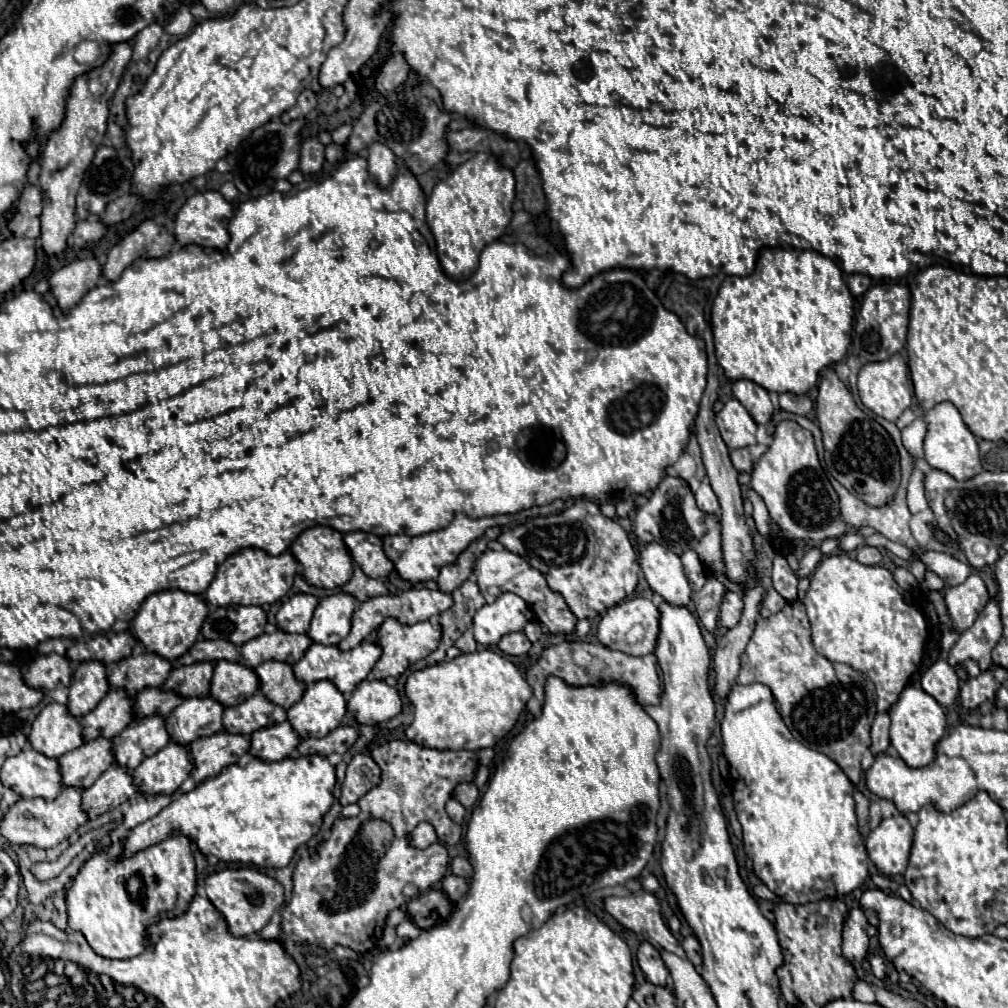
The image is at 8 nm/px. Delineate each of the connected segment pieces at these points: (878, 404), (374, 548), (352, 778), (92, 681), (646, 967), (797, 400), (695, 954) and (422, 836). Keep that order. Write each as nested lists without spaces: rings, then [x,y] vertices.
[[[894,354],[884,362],[866,364],[858,374],[858,390],[860,390],[860,400],[866,408],[870,408],[876,416],[888,422],[896,422],[912,402],[912,392],[908,384],[908,366],[904,358],[900,354]]]
[[[348,532],[344,542],[350,550],[350,556],[370,578],[386,578],[394,570],[392,560],[384,554],[380,536],[370,532]]]
[[[358,754],[352,758],[352,762],[346,768],[346,780],[342,786],[342,806],[346,806],[346,802],[358,802],[366,792],[370,792],[370,788],[378,786],[378,780],[382,776],[382,770],[378,768],[378,764],[372,760],[372,756],[368,754]]]
[[[98,660],[78,664],[68,696],[68,708],[76,718],[86,716],[102,700],[102,696],[106,696],[106,692],[110,690],[106,676],[106,664]]]
[[[642,942],[636,954],[638,966],[640,970],[646,974],[646,978],[654,984],[654,986],[666,986],[666,978],[668,978],[668,970],[658,954],[658,950],[650,944],[650,942]]]
[[[780,394],[780,408],[798,416],[806,416],[812,410],[812,402],[808,396],[794,396],[794,394]]]
[[[688,936],[688,938],[684,938],[682,948],[684,948],[688,960],[690,960],[696,968],[700,968],[700,966],[702,966],[702,948],[700,948],[700,942],[696,940],[696,936]]]
[[[420,822],[414,832],[412,832],[412,844],[416,848],[426,848],[430,844],[434,844],[438,838],[436,838],[436,832],[434,828],[428,824],[428,822]]]

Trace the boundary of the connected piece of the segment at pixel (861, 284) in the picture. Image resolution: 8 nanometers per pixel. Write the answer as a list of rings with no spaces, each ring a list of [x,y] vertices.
[[[852,274],[852,276],[846,276],[846,284],[852,292],[852,296],[862,296],[866,294],[866,288],[872,286],[872,280],[868,276],[862,276],[862,274]]]

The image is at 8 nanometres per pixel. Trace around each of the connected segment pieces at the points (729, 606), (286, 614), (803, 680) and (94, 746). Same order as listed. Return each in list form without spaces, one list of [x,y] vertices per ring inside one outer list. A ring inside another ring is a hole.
[[[726,592],[722,606],[720,606],[720,624],[726,628],[734,628],[738,624],[742,612],[742,598],[736,592]]]
[[[310,594],[290,596],[276,614],[278,626],[286,632],[308,632],[316,606],[318,606],[316,596]]]
[[[794,600],[770,618],[760,618],[740,660],[742,668],[738,684],[766,684],[776,698],[778,712],[790,734],[800,744],[832,758],[846,772],[852,784],[860,784],[860,760],[870,746],[870,724],[876,716],[876,690],[864,672],[846,664],[830,662],[816,652],[804,604]],[[786,632],[792,632],[798,638],[798,650],[786,648],[782,640]]]
[[[104,736],[84,742],[82,746],[58,758],[64,786],[90,788],[94,780],[114,762],[112,742]]]

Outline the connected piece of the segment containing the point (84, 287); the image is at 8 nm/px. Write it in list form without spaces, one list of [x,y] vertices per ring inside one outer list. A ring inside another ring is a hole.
[[[84,258],[66,264],[50,276],[50,290],[62,310],[70,310],[90,288],[98,284],[102,264],[98,258]]]

